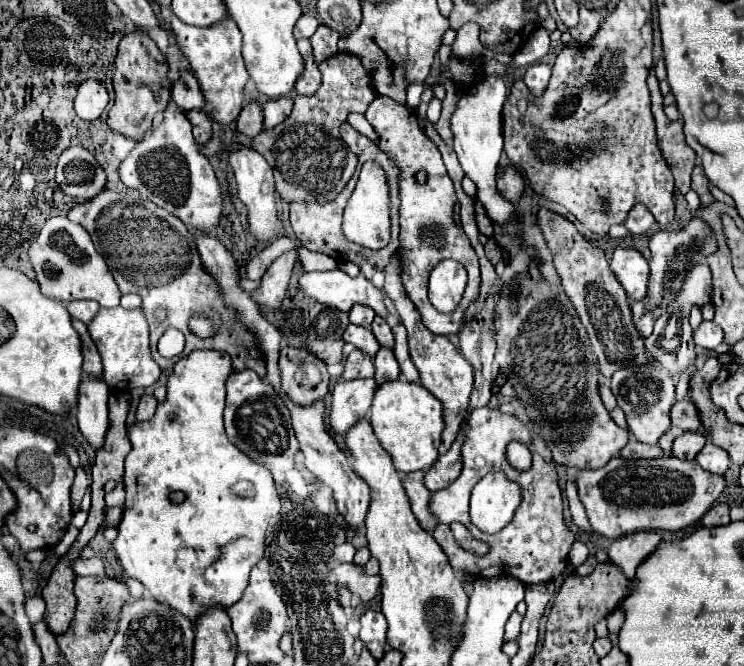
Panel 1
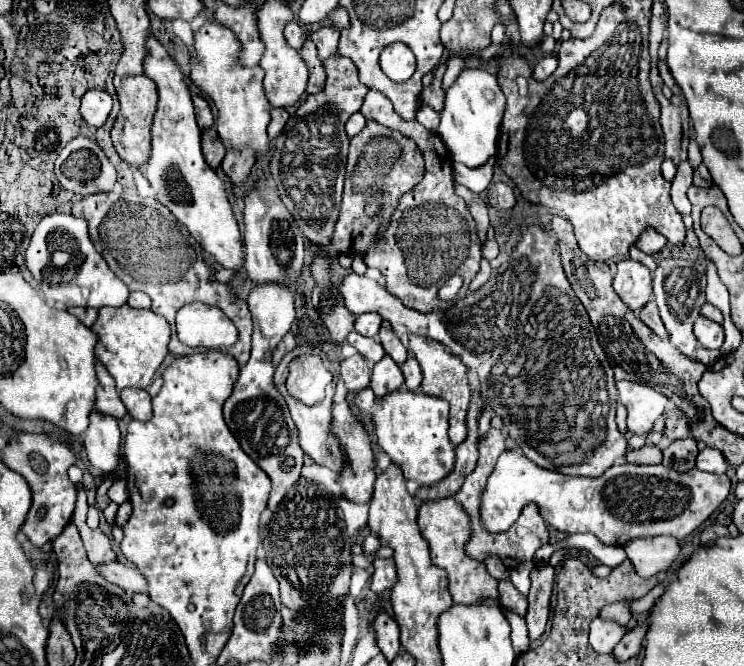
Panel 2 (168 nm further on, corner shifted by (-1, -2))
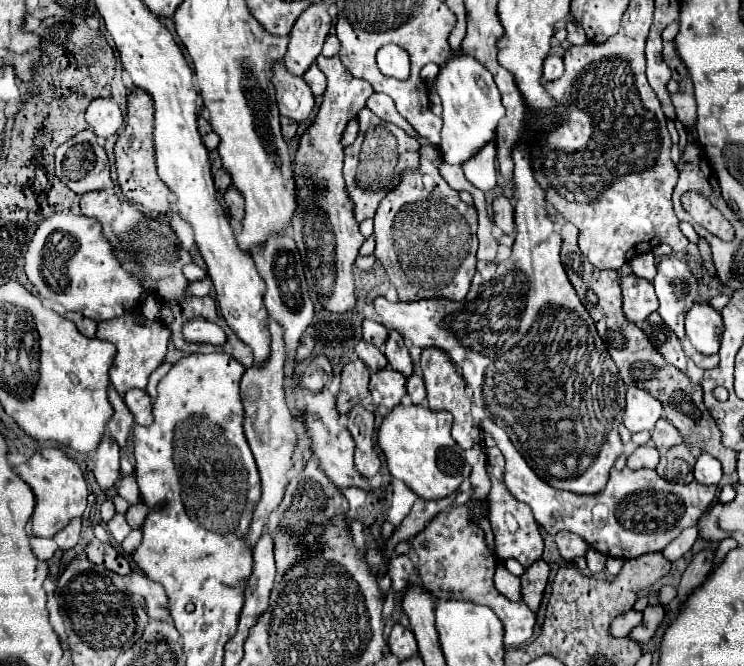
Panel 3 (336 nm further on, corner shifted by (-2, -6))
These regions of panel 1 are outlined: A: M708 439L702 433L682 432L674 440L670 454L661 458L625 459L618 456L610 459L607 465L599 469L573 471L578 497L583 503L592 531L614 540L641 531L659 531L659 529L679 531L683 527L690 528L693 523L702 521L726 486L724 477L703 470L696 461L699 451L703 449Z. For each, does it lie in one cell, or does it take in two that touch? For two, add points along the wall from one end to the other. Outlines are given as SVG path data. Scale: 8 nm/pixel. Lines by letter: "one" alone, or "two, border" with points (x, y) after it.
A: two, border (668, 454), (678, 458), (695, 460)

